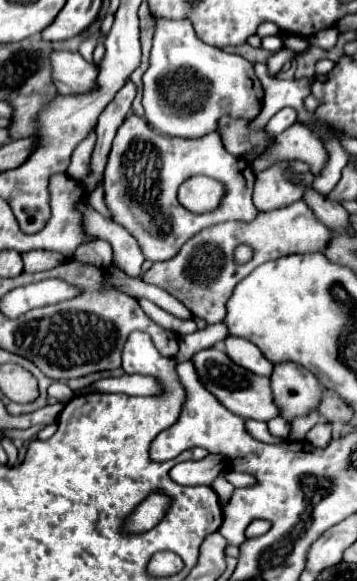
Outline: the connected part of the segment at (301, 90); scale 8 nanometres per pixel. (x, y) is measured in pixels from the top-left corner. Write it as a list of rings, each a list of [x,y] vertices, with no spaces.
[[[255,64],[257,78],[261,78],[264,90],[264,107],[261,114],[250,123],[250,128],[254,130],[263,129],[269,120],[283,108],[283,106],[293,106],[297,110],[297,116],[301,122],[313,122],[313,124],[325,124],[317,120],[311,112],[303,108],[303,98],[311,94],[311,80],[309,78],[293,78],[293,80],[279,80],[271,78],[267,74],[267,66]]]

